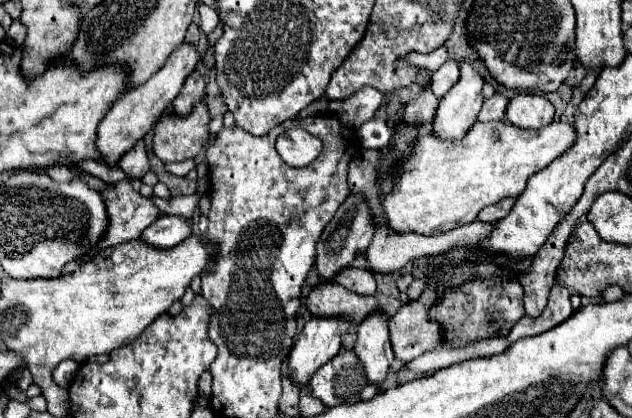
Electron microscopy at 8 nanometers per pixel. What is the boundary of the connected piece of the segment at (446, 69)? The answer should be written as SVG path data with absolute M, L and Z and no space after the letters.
M454 60L444 62L432 76L430 76L430 86L432 92L436 94L436 98L442 98L460 78L460 68L456 66Z

